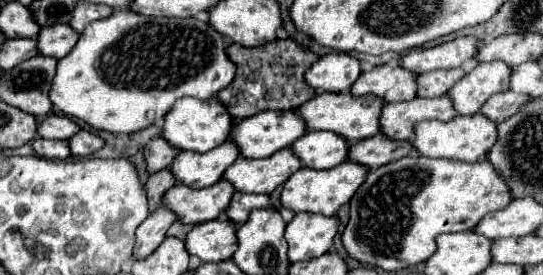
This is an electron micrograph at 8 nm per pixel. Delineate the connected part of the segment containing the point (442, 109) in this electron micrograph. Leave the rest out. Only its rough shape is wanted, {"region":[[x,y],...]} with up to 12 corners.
{"region":[[447,95],[387,103],[381,131],[409,139],[413,123],[449,121],[453,101]]}

